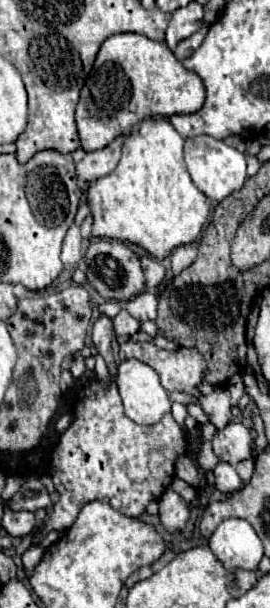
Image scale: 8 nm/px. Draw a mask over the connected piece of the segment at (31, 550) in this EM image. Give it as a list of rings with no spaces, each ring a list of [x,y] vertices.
[[[30,545],[28,549],[26,549],[26,553],[22,555],[22,563],[24,563],[24,571],[26,571],[26,575],[30,577],[32,575],[32,571],[34,571],[34,567],[40,563],[40,559],[42,559],[42,553],[44,553],[44,549],[40,547],[40,545]]]

